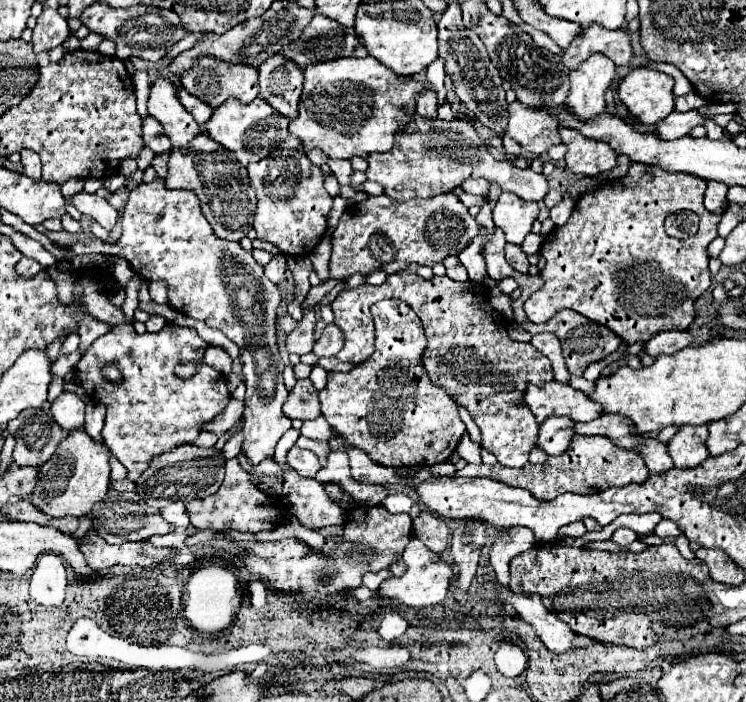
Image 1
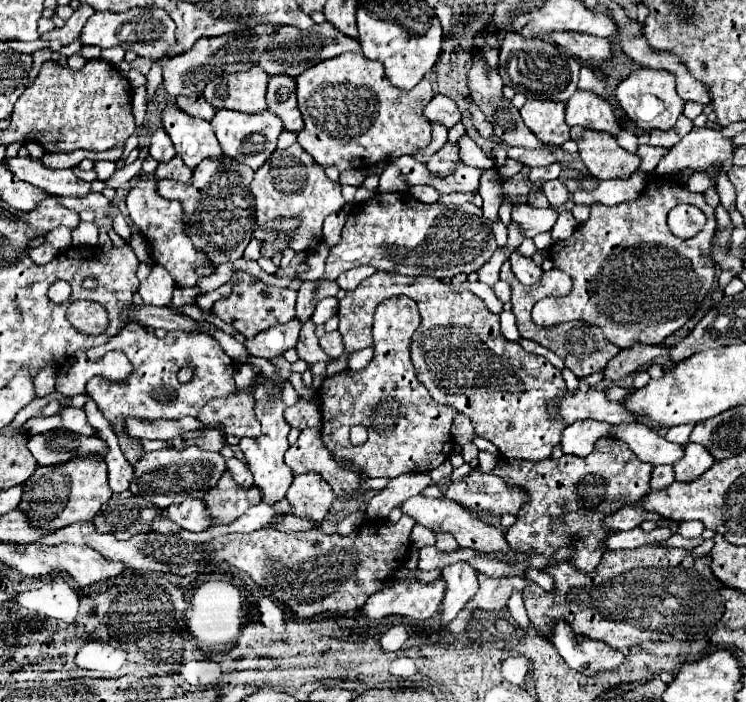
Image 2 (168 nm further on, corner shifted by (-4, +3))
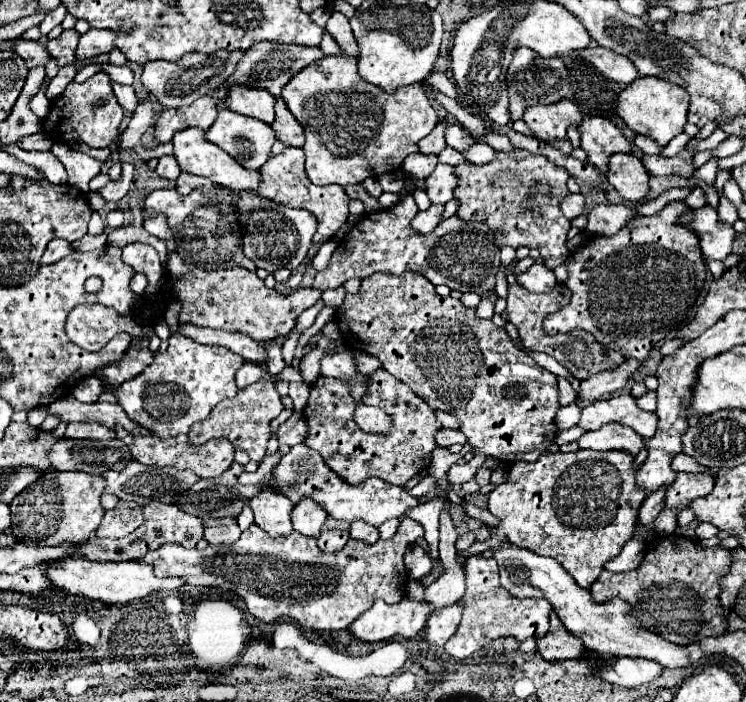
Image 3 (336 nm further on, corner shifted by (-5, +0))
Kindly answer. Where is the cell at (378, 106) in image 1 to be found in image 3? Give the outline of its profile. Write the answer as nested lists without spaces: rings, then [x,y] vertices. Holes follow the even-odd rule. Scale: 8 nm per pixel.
[[[345,53],[339,57],[323,57],[317,63],[311,63],[307,69],[299,71],[283,87],[281,97],[305,129],[305,169],[311,183],[315,185],[361,183],[365,177],[379,177],[383,173],[397,171],[409,153],[419,151],[417,143],[427,137],[439,121],[423,85],[407,85],[403,87],[403,91],[399,89],[391,95],[381,87],[367,83],[357,71],[357,57]]]

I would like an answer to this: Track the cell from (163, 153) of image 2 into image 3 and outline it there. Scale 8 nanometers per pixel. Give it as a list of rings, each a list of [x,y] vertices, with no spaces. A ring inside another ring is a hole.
[[[163,155],[163,157],[159,159],[159,163],[157,163],[155,173],[157,173],[159,177],[165,177],[165,179],[171,179],[171,181],[173,181],[173,179],[179,177],[181,169],[179,169],[177,159],[175,159],[173,155]]]

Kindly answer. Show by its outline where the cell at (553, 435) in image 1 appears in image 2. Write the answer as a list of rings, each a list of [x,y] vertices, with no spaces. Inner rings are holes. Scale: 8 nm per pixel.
[[[580,420],[564,428],[562,450],[576,456],[588,456],[600,438],[612,438],[612,424],[596,420]]]

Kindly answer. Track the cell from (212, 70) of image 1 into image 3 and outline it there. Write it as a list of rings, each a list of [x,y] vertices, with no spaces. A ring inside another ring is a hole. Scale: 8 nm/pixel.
[[[241,83],[231,85],[227,99],[225,99],[227,109],[241,113],[241,115],[247,115],[247,117],[255,117],[255,119],[269,123],[269,125],[275,119],[273,103],[275,103],[275,97],[269,91],[243,87]]]

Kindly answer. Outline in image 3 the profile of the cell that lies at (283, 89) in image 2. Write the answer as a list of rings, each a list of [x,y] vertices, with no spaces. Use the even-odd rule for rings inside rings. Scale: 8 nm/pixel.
[[[281,97],[275,99],[275,121],[273,121],[273,131],[279,141],[285,145],[293,147],[303,147],[305,143],[305,133],[301,123],[291,115],[291,111],[285,107],[285,101]]]

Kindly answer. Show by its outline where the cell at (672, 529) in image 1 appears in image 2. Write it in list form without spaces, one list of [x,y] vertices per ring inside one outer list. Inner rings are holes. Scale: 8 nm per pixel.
[[[680,522],[678,524],[678,534],[682,534],[684,538],[698,538],[702,532],[704,532],[702,522]]]

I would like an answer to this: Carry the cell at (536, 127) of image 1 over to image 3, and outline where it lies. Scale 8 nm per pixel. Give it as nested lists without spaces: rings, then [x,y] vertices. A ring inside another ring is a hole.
[[[561,99],[553,105],[537,105],[527,107],[523,113],[523,121],[533,131],[533,135],[541,141],[559,141],[567,137],[567,129],[571,125],[579,125],[583,115],[569,101]]]

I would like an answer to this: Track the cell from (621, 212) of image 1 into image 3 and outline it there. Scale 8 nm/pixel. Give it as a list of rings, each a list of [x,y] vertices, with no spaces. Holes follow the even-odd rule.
[[[671,201],[657,215],[633,217],[617,235],[589,237],[585,245],[571,251],[565,261],[569,271],[569,279],[565,285],[573,293],[571,303],[559,309],[557,313],[547,315],[543,319],[543,331],[549,335],[557,335],[569,333],[573,329],[585,329],[591,331],[595,339],[605,347],[619,351],[625,359],[629,357],[635,357],[639,361],[647,359],[653,345],[657,345],[671,331],[679,329],[687,321],[705,283],[707,265],[699,251],[699,237],[693,229],[679,223],[679,217],[685,215],[687,211],[691,211],[691,207],[685,205],[683,201]]]

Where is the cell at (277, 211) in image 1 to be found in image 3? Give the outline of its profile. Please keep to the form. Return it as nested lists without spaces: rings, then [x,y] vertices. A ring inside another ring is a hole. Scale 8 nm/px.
[[[285,147],[283,153],[271,157],[259,173],[261,173],[261,183],[259,183],[257,195],[271,199],[289,209],[307,209],[309,213],[313,213],[317,217],[317,233],[313,235],[313,243],[329,241],[339,231],[339,227],[347,221],[347,217],[349,217],[347,193],[343,191],[341,185],[321,185],[319,187],[309,181],[307,171],[305,171],[303,149]]]

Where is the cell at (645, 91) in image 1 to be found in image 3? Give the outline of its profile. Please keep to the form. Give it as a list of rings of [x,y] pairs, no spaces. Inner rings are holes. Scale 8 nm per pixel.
[[[637,77],[617,97],[617,115],[627,123],[627,127],[635,133],[655,139],[661,147],[665,147],[675,135],[683,131],[687,123],[687,107],[689,107],[687,91],[659,77]]]

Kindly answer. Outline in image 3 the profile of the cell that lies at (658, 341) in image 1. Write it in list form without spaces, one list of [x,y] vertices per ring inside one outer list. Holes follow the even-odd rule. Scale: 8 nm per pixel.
[[[625,359],[617,369],[611,371],[603,371],[597,375],[591,375],[589,379],[581,381],[581,399],[599,399],[607,393],[613,393],[617,389],[623,389],[627,385],[627,381],[631,379],[631,375],[641,367],[641,361],[637,359]]]

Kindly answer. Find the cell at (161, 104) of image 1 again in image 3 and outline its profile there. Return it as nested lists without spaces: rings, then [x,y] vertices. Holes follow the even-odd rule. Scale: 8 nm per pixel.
[[[187,127],[183,131],[177,131],[173,135],[173,147],[175,147],[175,159],[181,167],[181,171],[191,173],[191,175],[199,175],[199,177],[207,177],[217,185],[229,187],[233,191],[245,191],[245,189],[257,189],[259,185],[259,171],[247,171],[245,167],[241,167],[229,153],[225,153],[221,147],[217,147],[215,143],[209,143],[205,137],[205,131],[201,131],[199,127]]]

